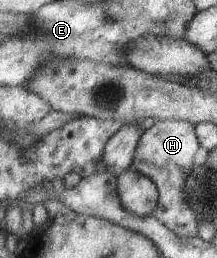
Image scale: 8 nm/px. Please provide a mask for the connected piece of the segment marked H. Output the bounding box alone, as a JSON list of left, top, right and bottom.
[131,119,200,238]

